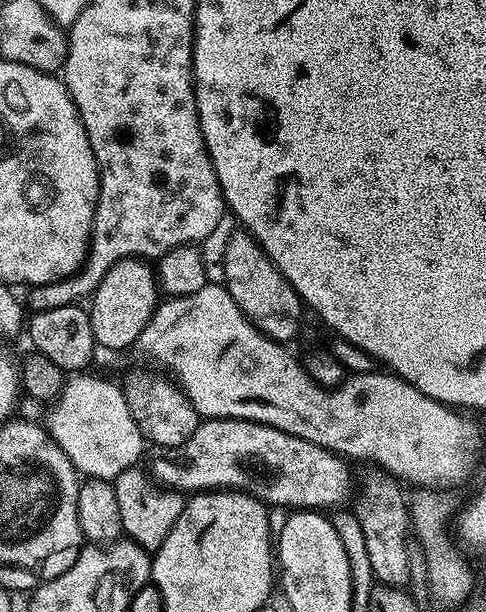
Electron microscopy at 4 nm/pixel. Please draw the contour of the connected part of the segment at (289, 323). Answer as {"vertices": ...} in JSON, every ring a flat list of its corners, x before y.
{"vertices":[[245,229,234,230,228,238,224,252,224,277,226,291,253,327,277,343,293,344,293,339,302,327,304,304,284,277,284,273,280,273,268,253,264,253,262,246]]}

